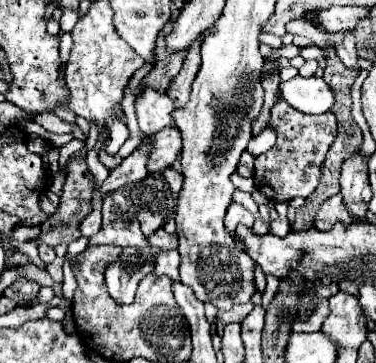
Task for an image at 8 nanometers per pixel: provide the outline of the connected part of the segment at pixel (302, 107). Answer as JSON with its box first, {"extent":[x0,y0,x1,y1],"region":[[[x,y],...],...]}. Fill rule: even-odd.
{"extent":[279,77,335,115],"region":[[[295,77],[291,81],[281,81],[279,93],[281,99],[285,99],[293,109],[311,115],[329,111],[335,101],[333,91],[327,87],[323,79],[317,77],[309,77],[309,79]]]}

